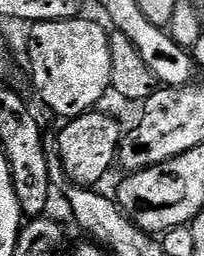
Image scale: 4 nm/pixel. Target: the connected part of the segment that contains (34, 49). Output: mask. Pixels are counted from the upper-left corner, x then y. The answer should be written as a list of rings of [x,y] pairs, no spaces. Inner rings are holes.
[[[76,17],[73,19],[62,19],[61,21],[45,21],[44,23],[30,24],[29,30],[31,31],[27,35],[27,59],[31,62],[31,79],[35,82],[35,91],[39,94],[39,99],[52,111],[55,115],[60,115],[60,120],[66,121],[69,119],[76,119],[78,115],[86,115],[88,111],[98,108],[99,102],[103,99],[103,94],[109,91],[111,87],[111,65],[113,62],[113,42],[107,34],[109,34],[108,28],[101,25],[94,24],[93,21],[89,21],[82,17]]]

